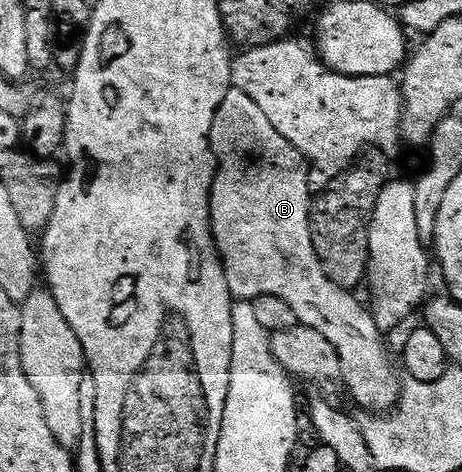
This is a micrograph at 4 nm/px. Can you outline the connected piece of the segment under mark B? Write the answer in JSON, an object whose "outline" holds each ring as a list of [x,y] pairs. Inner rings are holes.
{"outline":[[[235,87],[228,90],[222,107],[216,112],[216,124],[236,125],[232,141],[236,145],[260,145],[260,158],[257,161],[243,161],[232,157],[229,161],[219,162],[216,175],[212,179],[212,238],[216,240],[216,249],[220,252],[220,262],[226,271],[226,283],[236,301],[251,303],[255,297],[278,295],[286,299],[294,310],[297,322],[306,327],[314,327],[321,335],[326,335],[338,351],[342,363],[344,388],[347,396],[352,396],[358,404],[372,415],[383,415],[396,408],[402,388],[401,378],[396,378],[392,370],[392,361],[384,350],[385,338],[374,323],[371,312],[356,298],[355,292],[330,283],[322,263],[314,251],[314,239],[310,231],[312,218],[313,190],[308,188],[308,174],[305,162],[285,137],[278,135],[274,123],[266,119],[262,107],[246,95],[246,91]]]}

